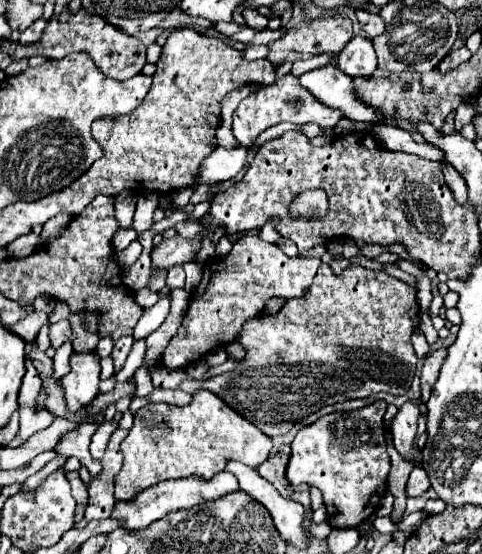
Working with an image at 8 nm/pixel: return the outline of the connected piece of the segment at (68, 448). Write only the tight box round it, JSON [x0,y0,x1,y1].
[55,404,116,476]

